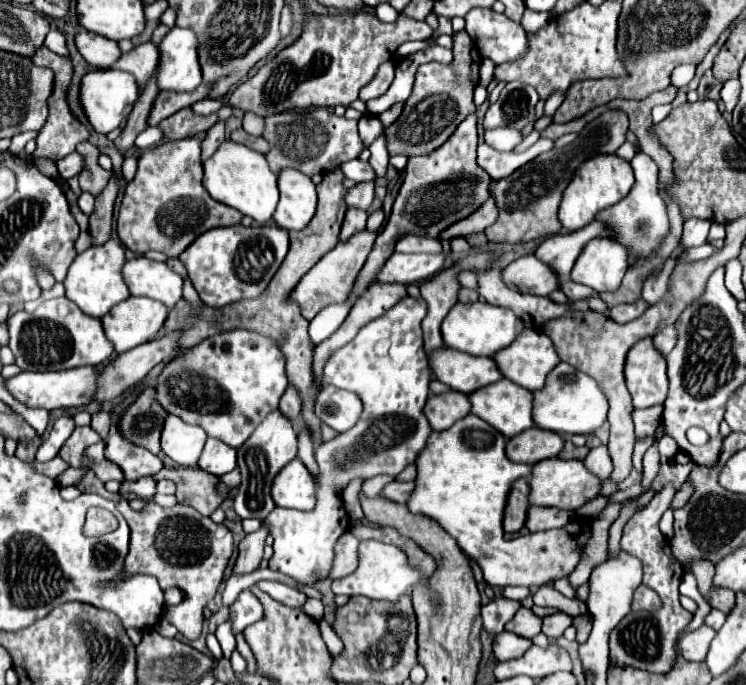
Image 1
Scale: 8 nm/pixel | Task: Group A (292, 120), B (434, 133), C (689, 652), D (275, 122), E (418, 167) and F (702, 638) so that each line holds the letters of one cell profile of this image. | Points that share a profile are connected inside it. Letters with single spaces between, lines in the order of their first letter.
A D
B
C F
E

